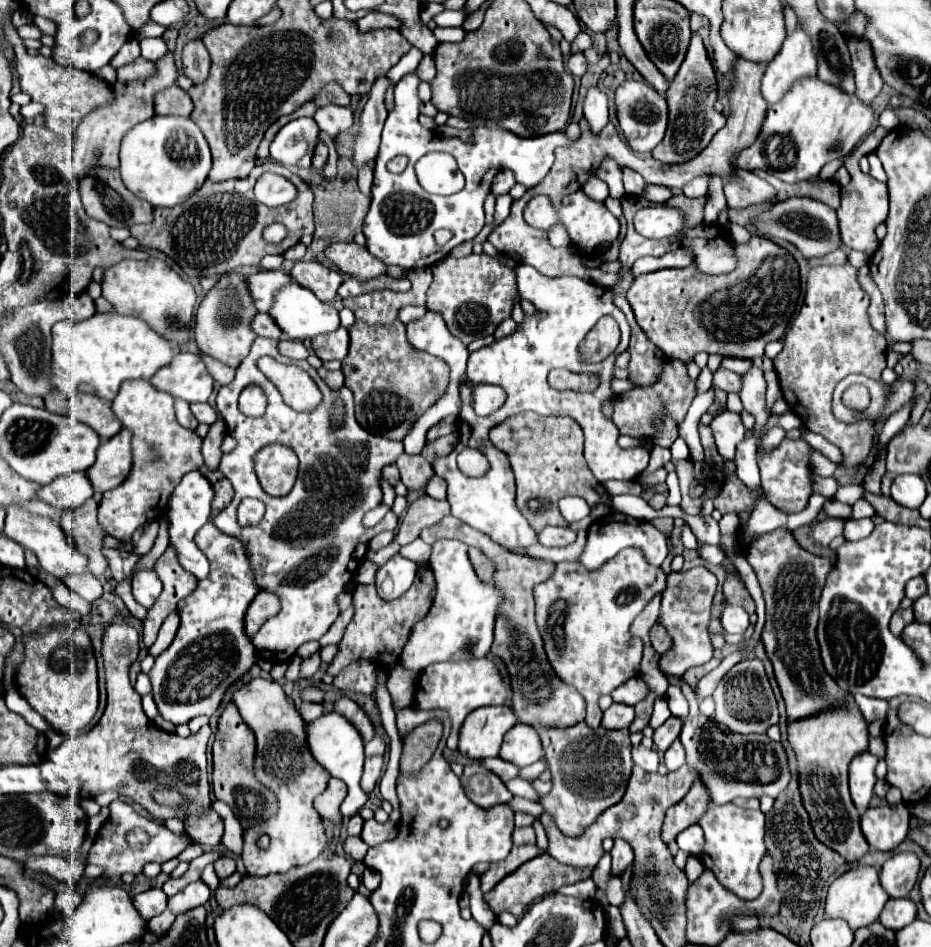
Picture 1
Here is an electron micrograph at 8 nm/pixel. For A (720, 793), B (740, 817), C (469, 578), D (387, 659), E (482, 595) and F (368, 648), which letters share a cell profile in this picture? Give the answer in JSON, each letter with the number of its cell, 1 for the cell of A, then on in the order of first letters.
{"A":1,"B":2,"C":3,"D":4,"E":3,"F":4}

